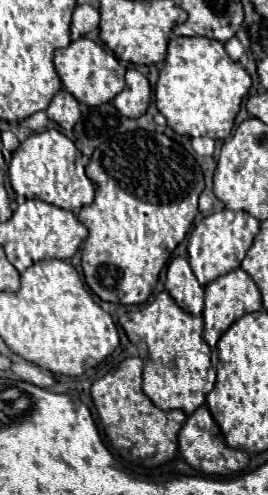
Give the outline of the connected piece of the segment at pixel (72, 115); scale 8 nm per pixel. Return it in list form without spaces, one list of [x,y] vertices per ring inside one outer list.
[[[58,90],[58,94],[52,98],[50,106],[46,108],[46,114],[50,120],[54,120],[64,130],[74,128],[74,124],[80,120],[78,102],[66,90]]]

